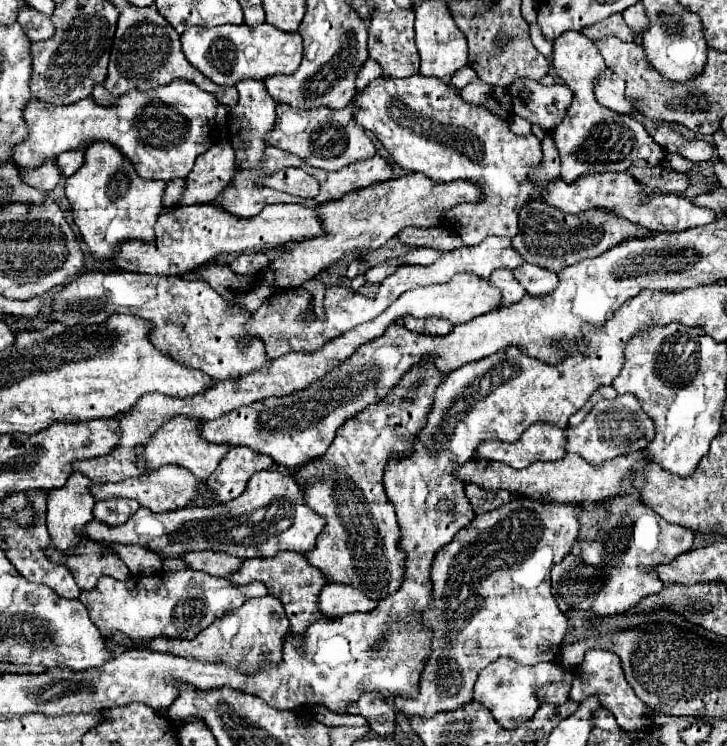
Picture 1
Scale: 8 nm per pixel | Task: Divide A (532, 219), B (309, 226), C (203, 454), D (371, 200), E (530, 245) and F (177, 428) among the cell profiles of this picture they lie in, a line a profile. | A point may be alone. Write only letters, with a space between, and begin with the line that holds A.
A E
B
C F
D

